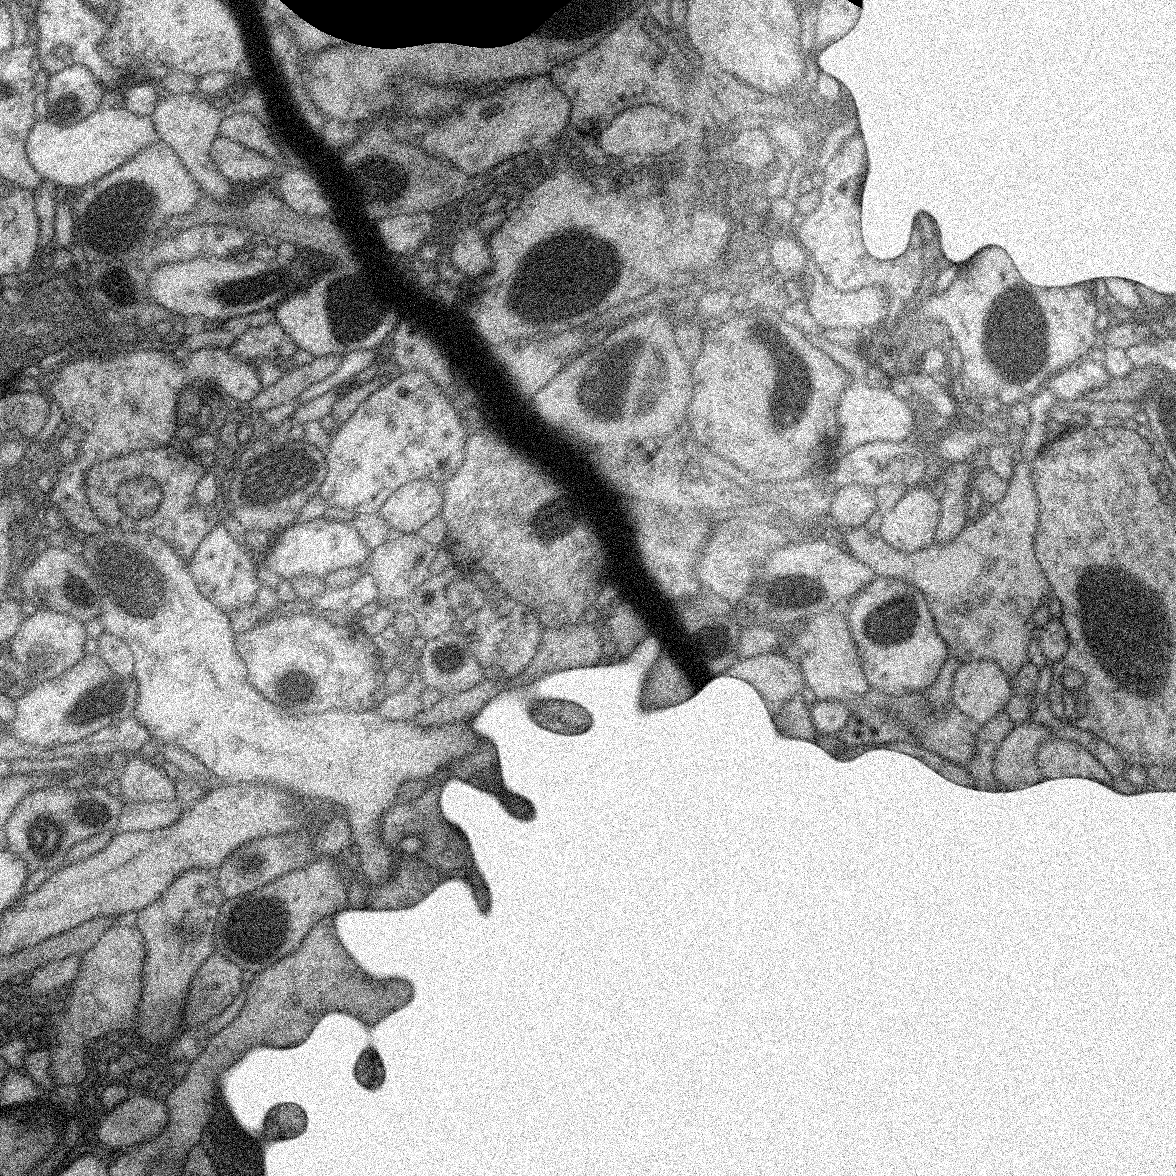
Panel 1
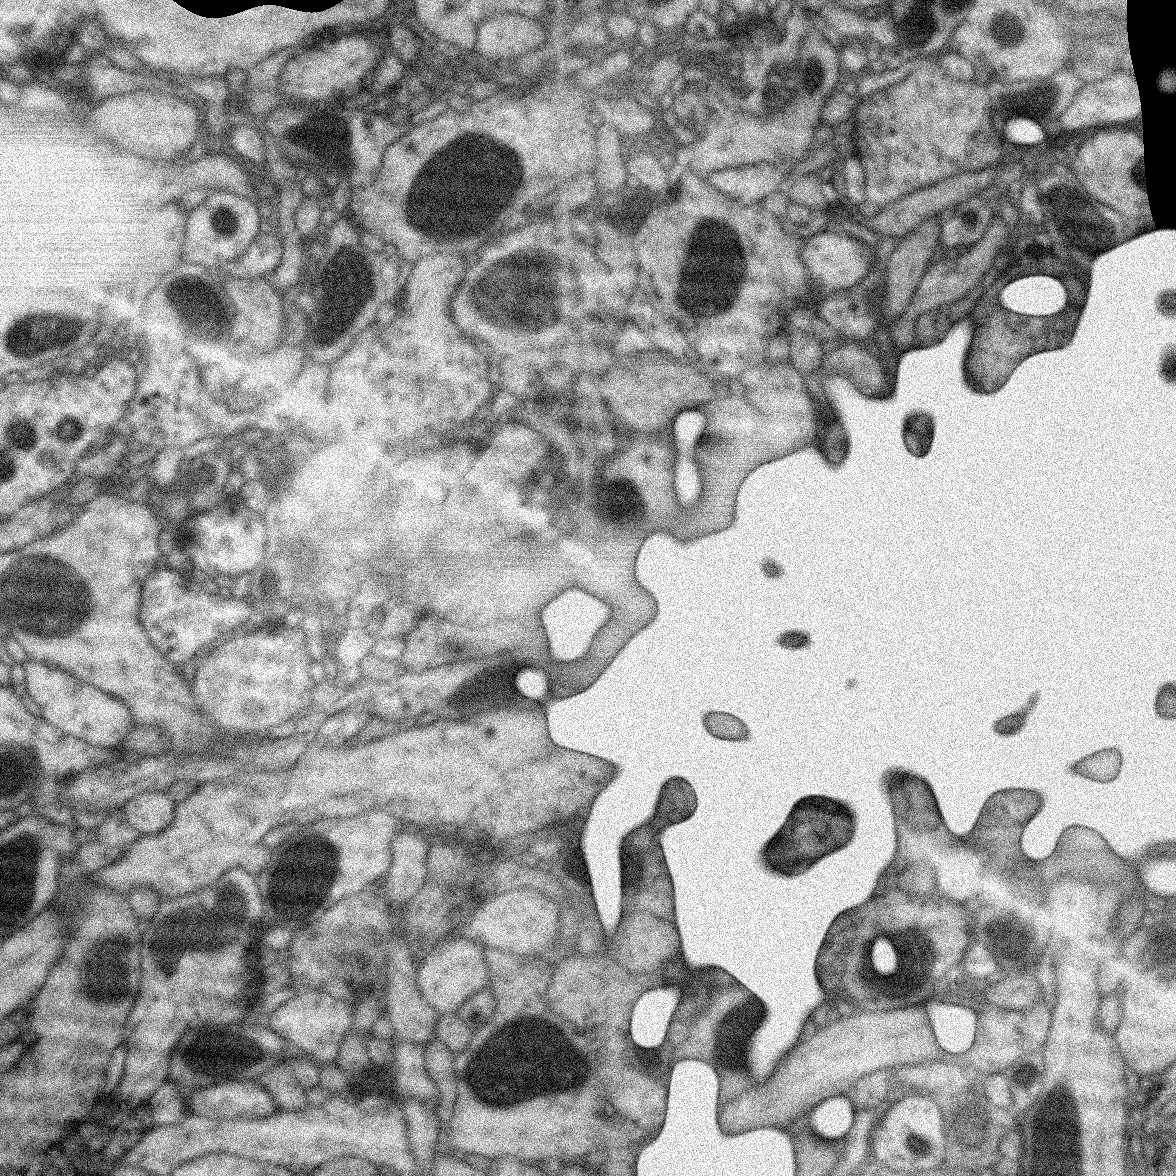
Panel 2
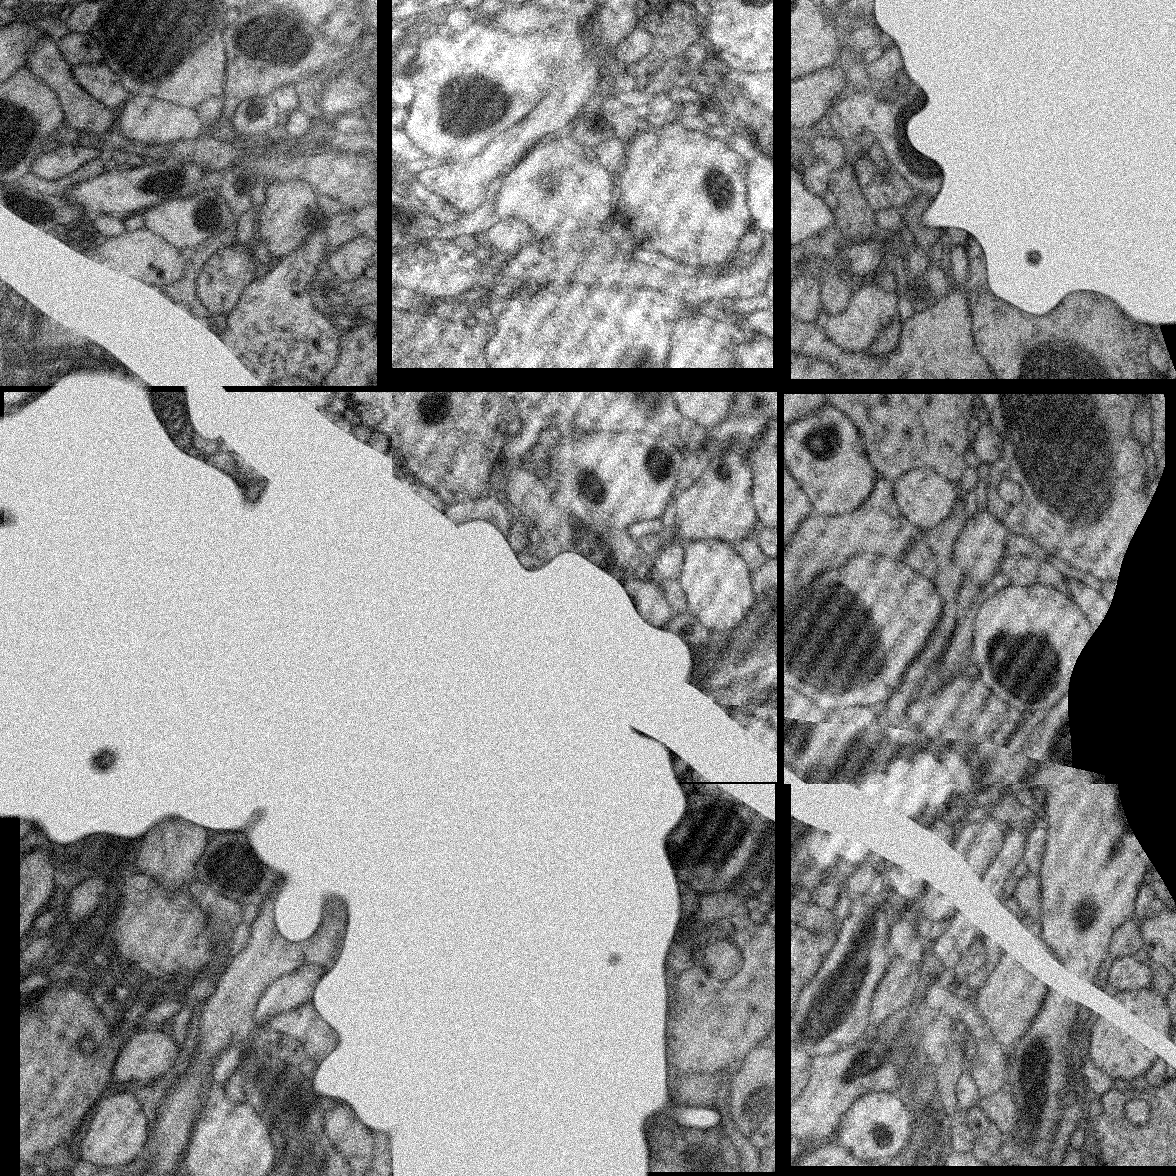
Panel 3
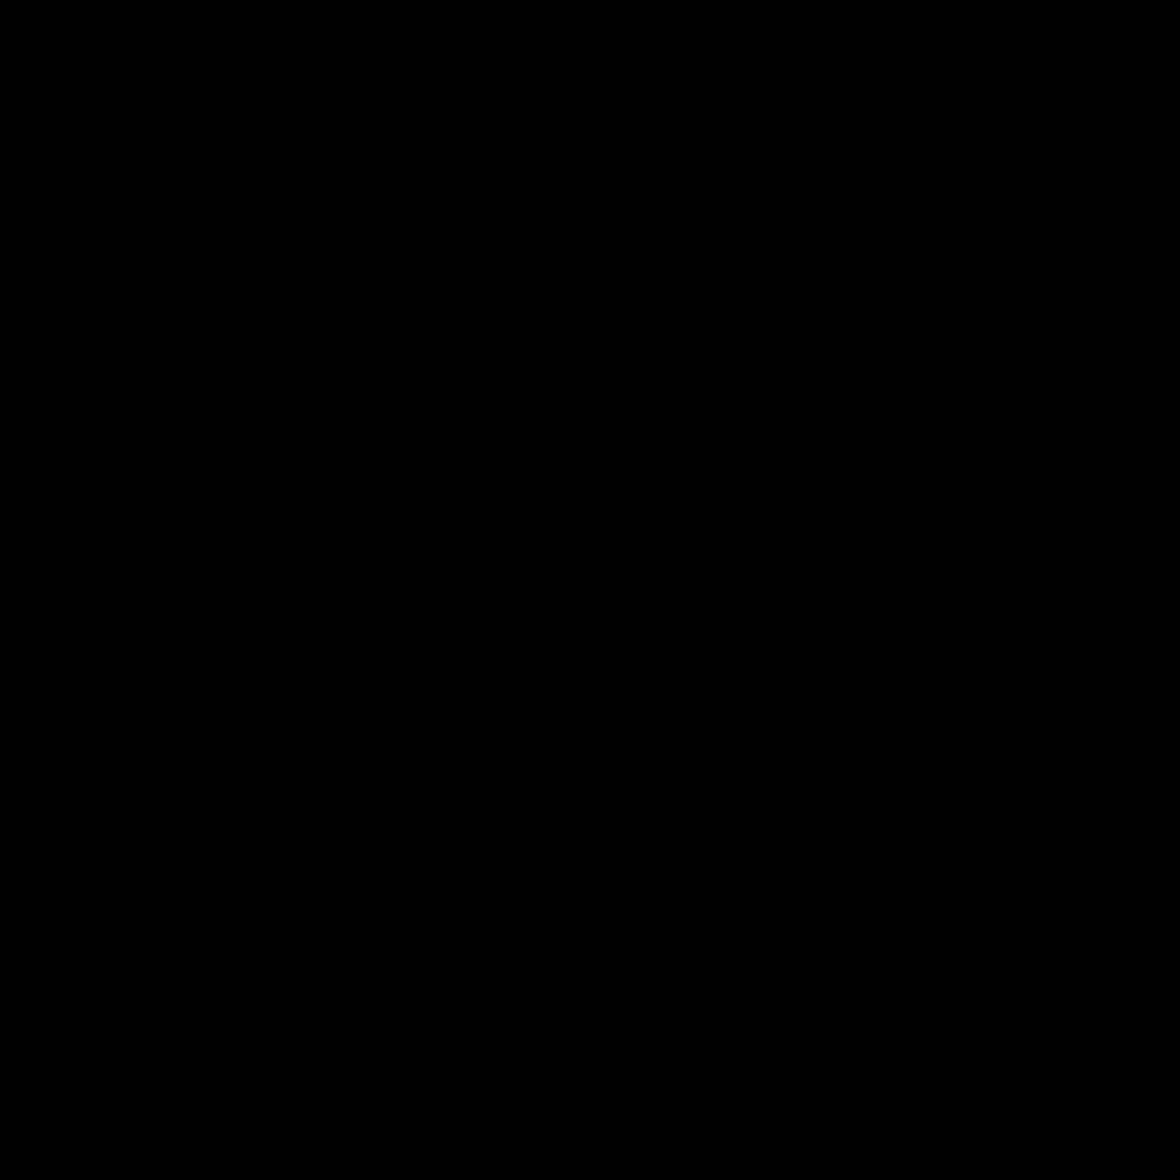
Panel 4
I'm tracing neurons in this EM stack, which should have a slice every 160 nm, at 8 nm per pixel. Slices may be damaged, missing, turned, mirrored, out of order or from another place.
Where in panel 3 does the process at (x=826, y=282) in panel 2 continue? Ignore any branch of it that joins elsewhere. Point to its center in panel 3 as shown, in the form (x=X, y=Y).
(x=795, y=215)

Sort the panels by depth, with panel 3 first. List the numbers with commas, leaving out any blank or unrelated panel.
3, 1, 2

